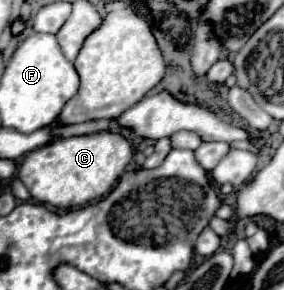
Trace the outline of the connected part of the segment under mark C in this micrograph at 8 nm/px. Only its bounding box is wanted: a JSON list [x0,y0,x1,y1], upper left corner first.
[17,131,131,211]

